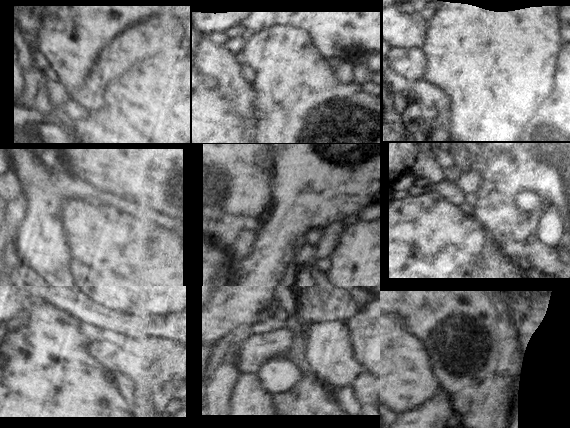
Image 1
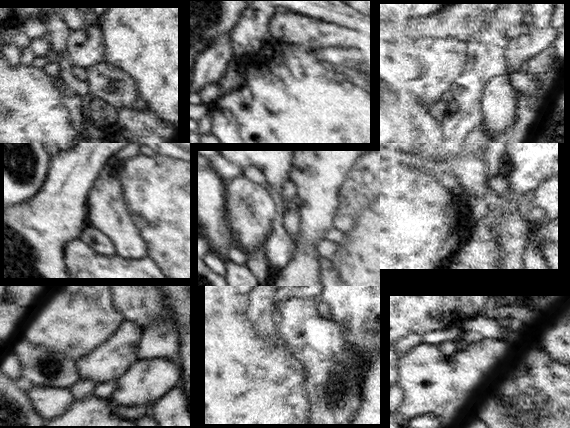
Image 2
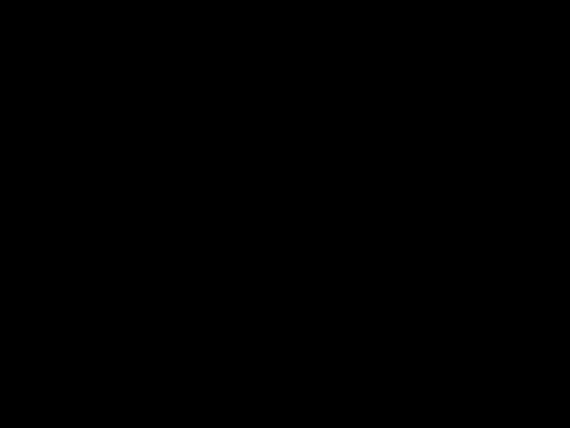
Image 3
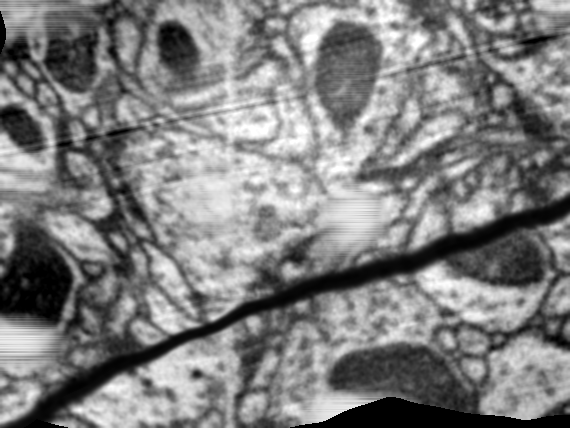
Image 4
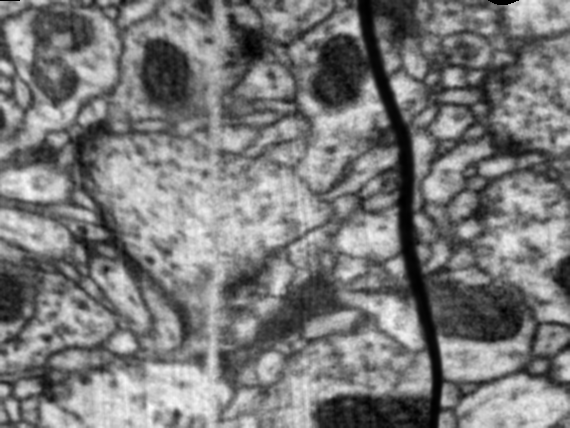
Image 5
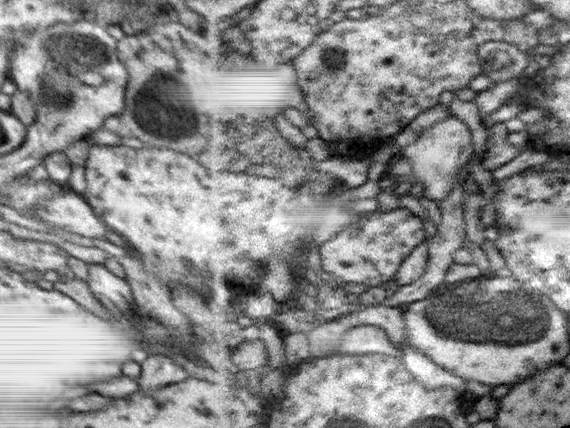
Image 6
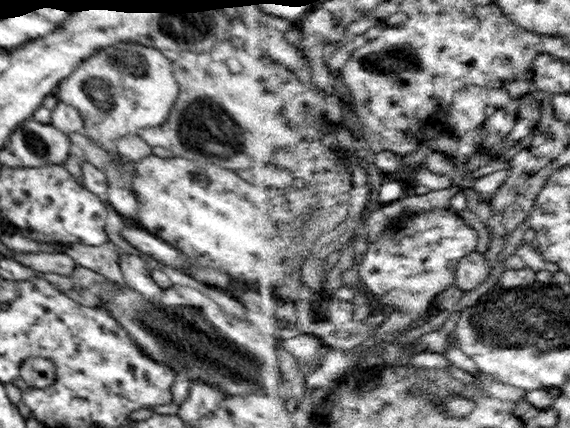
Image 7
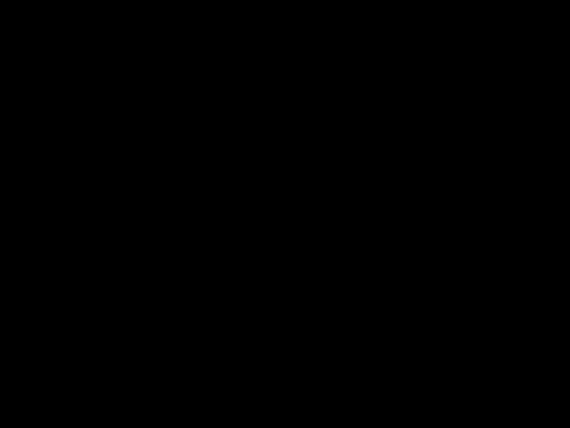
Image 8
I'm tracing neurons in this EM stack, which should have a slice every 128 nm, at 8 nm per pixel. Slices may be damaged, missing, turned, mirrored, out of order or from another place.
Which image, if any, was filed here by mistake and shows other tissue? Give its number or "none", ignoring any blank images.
none

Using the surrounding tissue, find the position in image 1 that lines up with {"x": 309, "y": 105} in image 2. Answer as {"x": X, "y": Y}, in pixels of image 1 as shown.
{"x": 53, "y": 398}

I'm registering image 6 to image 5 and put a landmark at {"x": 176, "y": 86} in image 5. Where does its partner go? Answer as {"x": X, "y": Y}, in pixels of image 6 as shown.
{"x": 175, "y": 107}

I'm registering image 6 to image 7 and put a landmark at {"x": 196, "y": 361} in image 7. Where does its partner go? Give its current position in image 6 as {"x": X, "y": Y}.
{"x": 147, "y": 347}

